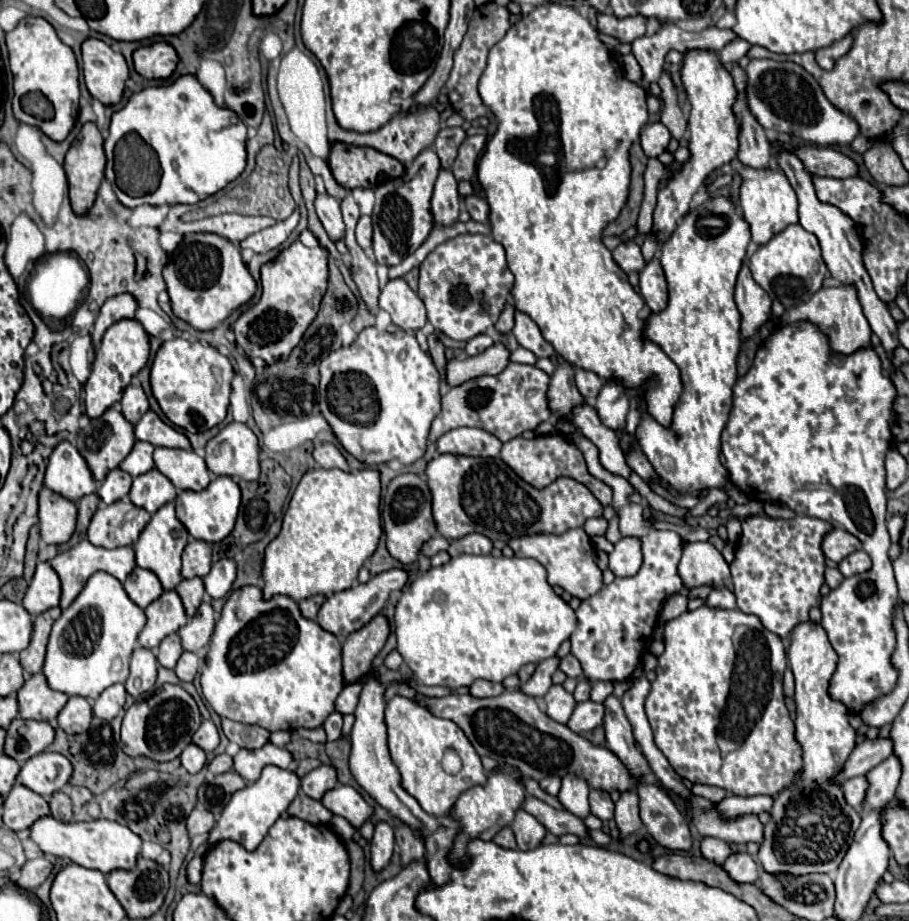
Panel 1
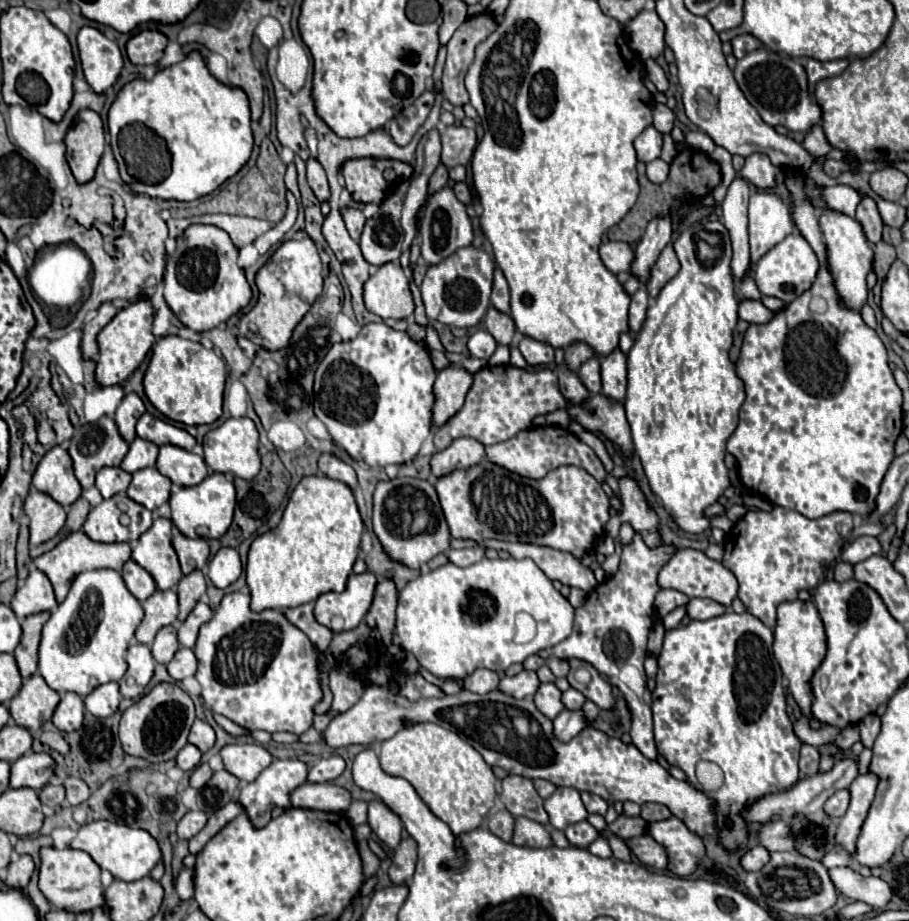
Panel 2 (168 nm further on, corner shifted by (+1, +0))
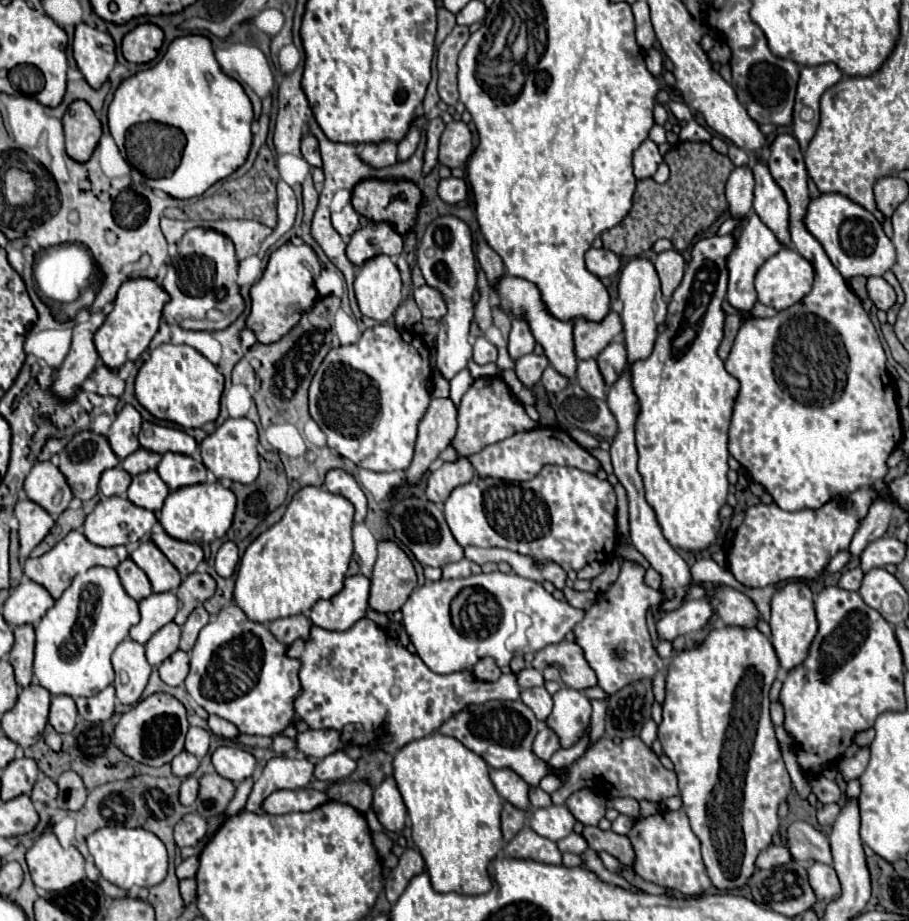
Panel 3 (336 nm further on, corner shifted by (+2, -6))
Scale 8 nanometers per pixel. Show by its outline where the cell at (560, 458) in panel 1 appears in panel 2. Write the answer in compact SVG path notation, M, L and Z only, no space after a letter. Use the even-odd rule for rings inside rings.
M542 425L542 427L526 429L526 431L520 431L518 435L514 435L512 439L508 439L508 441L486 447L484 451L486 451L488 461L492 461L492 463L496 463L496 465L520 475L520 477L542 479L550 469L556 469L560 465L576 465L576 467L582 467L588 473L592 473L598 481L606 479L606 469L600 463L600 459L596 457L596 453L564 427Z

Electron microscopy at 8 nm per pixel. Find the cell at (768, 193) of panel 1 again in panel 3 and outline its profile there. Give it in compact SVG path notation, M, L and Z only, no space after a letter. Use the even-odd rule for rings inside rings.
M751 213L747 219L747 225L743 227L743 235L737 241L737 247L733 249L733 253L727 259L727 267L729 267L729 289L727 289L727 299L733 307L737 309L751 309L757 301L757 291L753 287L753 277L757 273L757 269L781 249L781 241L777 239L777 235L759 219L757 213Z

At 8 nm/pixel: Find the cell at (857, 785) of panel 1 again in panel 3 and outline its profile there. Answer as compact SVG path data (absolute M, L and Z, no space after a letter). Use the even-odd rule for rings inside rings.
M829 803L829 805L823 805L823 809L817 811L817 821L819 825L833 825L833 821L837 819L841 807L839 803Z

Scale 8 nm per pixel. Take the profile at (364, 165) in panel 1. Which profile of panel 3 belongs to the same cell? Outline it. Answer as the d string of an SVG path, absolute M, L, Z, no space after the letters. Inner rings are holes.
M363 179L351 191L351 203L359 215L371 221L389 221L401 235L411 231L415 225L421 199L423 193L419 185L409 179Z

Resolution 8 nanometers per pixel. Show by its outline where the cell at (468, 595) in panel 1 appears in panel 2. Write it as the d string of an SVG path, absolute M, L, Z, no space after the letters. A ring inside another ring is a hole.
M482 559L470 567L456 567L452 563L446 563L436 571L410 581L400 591L396 609L398 643L404 651L414 653L418 663L440 679L464 679L478 667L486 667L498 673L506 671L512 663L522 663L528 655L558 645L572 633L572 623L574 607L568 603L566 597L562 597L560 591L554 589L552 581L544 577L536 563L528 559ZM518 611L526 611L538 621L538 633L526 645L514 643L514 617Z

